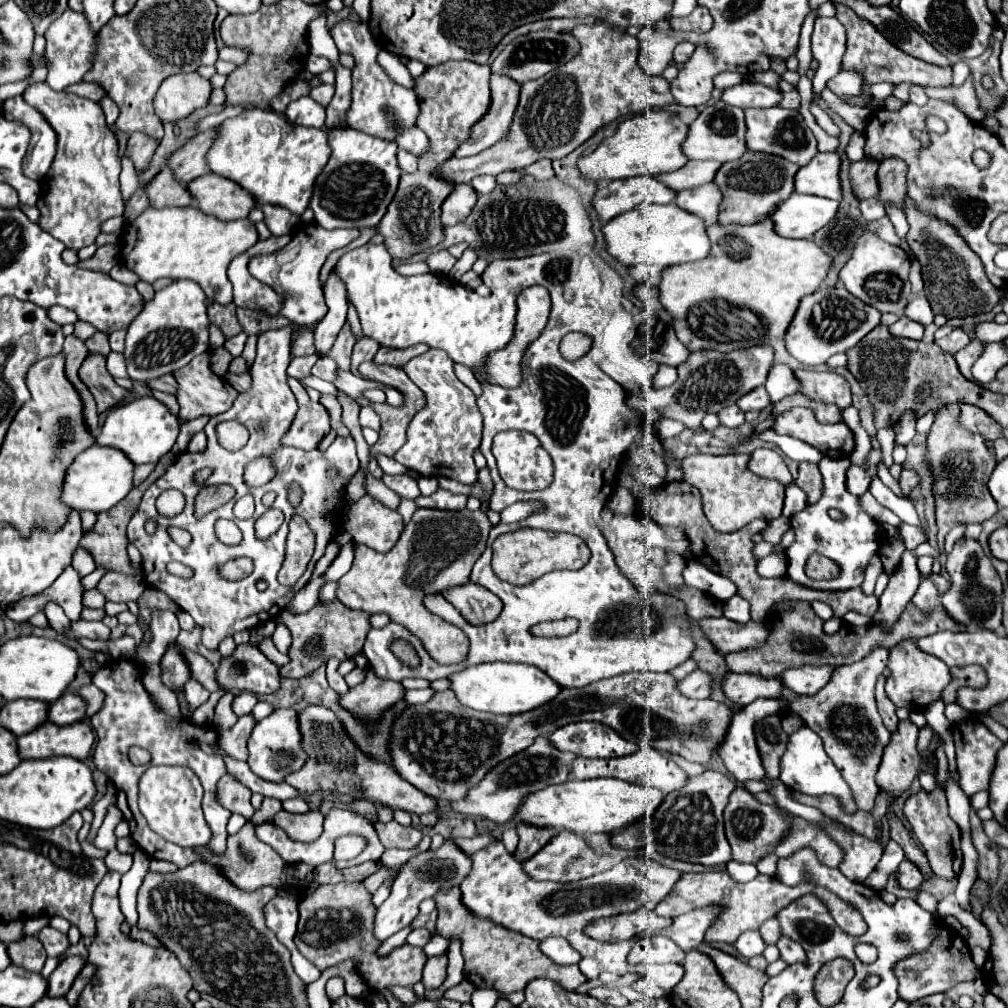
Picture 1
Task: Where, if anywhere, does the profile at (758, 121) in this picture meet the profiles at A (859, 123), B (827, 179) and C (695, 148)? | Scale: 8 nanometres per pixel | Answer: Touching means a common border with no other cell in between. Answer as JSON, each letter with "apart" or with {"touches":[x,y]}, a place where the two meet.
{"A":"apart","B":{"touches":[810,160]},"C":{"touches":[746,130]}}

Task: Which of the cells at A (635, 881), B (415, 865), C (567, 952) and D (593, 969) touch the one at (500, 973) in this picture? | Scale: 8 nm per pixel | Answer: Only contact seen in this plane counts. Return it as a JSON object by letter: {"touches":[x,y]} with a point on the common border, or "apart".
{"A":{"touches":[470,910]},"B":{"touches":[445,889]},"C":{"touches":[552,958]},"D":{"touches":[580,970]}}

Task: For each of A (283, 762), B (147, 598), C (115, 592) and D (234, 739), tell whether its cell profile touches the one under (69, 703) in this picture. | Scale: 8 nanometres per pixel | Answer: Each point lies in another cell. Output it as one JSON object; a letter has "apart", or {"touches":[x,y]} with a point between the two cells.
{"A":"apart","B":"apart","C":"apart","D":"apart"}

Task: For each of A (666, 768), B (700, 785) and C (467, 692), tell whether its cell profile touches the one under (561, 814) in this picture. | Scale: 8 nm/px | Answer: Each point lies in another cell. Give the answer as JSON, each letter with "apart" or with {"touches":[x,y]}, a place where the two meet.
{"A":{"touches":[620,778]},"B":{"touches":[641,818]},"C":"apart"}

